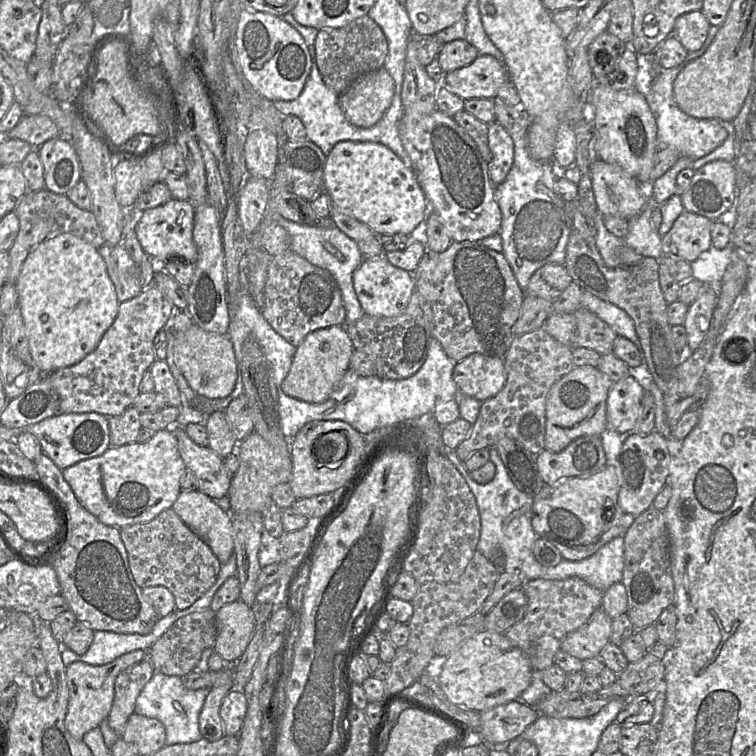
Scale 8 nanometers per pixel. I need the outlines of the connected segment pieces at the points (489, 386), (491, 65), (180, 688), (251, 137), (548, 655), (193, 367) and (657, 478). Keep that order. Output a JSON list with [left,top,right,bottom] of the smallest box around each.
[[453,353,507,402],[439,54,509,100],[135,673,210,745],[244,129,279,180],[504,577,603,670],[174,324,237,398],[616,431,671,517]]

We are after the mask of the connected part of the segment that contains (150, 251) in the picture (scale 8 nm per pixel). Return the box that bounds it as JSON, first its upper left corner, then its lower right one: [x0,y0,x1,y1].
[135,199,198,265]

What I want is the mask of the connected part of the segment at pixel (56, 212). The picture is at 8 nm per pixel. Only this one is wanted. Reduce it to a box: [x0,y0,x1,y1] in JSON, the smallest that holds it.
[7,189,106,283]

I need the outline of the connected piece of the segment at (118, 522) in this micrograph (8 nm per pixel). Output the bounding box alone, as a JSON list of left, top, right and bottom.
[62,428,187,527]

